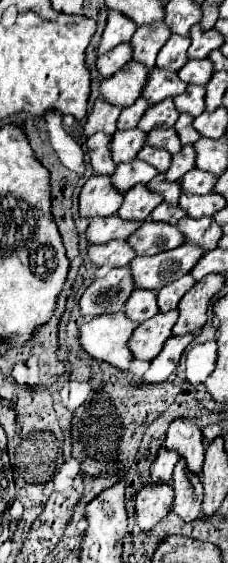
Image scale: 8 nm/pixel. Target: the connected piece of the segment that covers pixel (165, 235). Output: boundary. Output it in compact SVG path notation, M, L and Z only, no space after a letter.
M145 220L141 222L141 228L137 228L127 238L127 244L135 250L137 256L151 256L183 244L183 234L171 224Z

